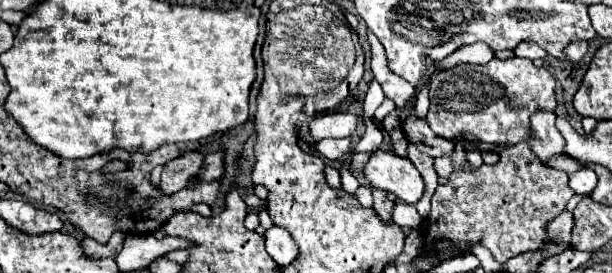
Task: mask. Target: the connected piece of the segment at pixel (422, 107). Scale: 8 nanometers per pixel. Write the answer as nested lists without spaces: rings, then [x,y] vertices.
[[[430,76],[430,78],[426,80],[426,84],[422,86],[422,90],[420,90],[420,94],[418,94],[418,102],[416,102],[416,114],[420,114],[422,118],[426,116],[426,112],[428,112],[428,106],[430,106],[430,96],[428,96],[430,80],[432,80],[432,76]]]

